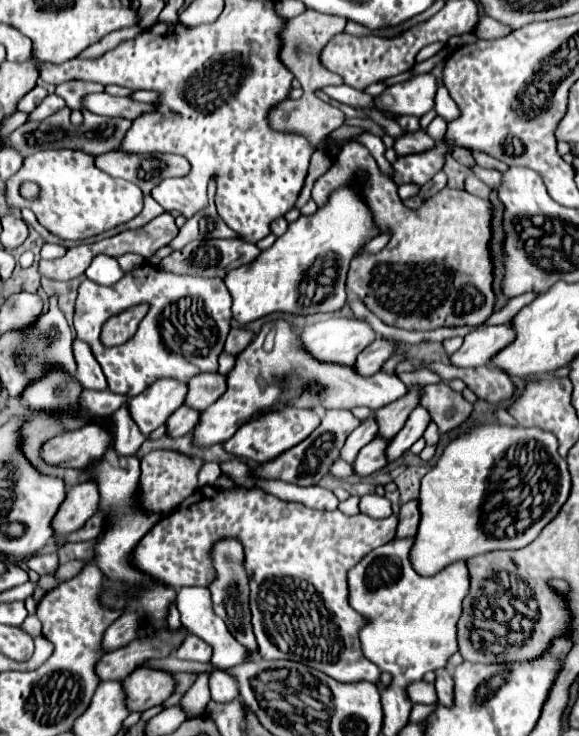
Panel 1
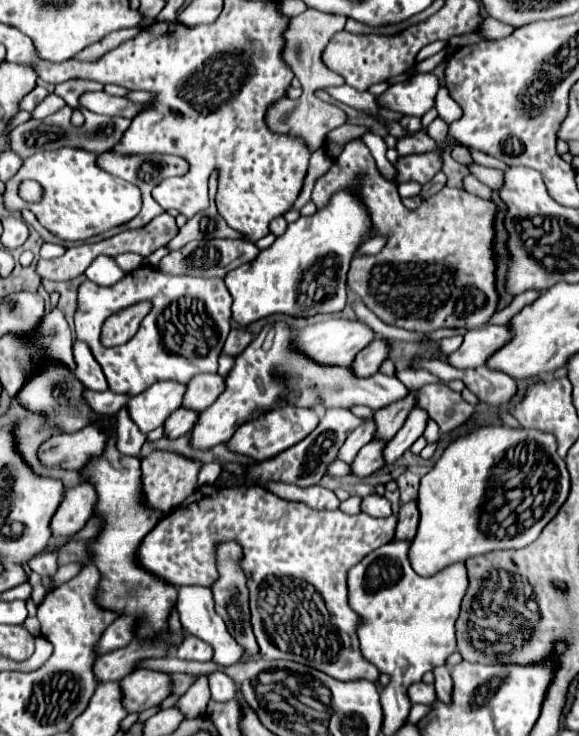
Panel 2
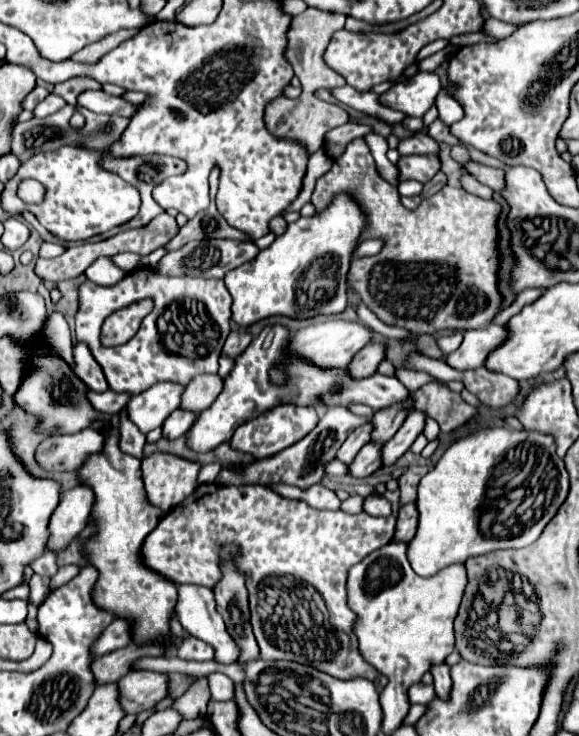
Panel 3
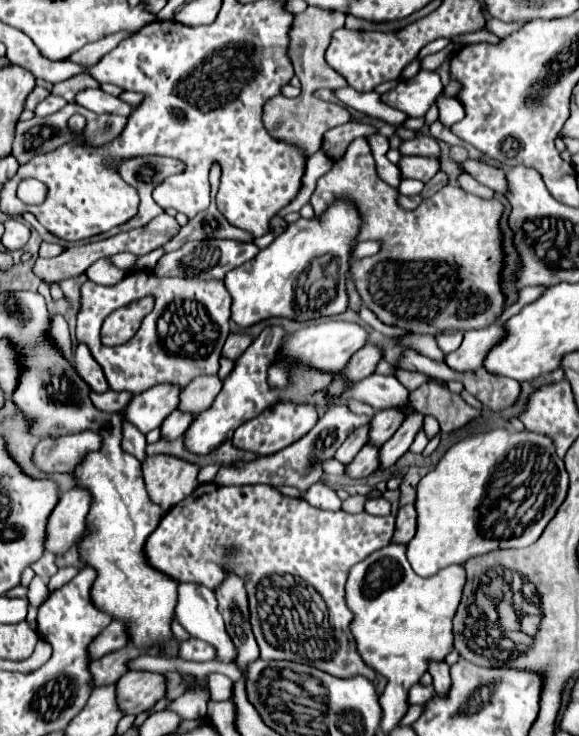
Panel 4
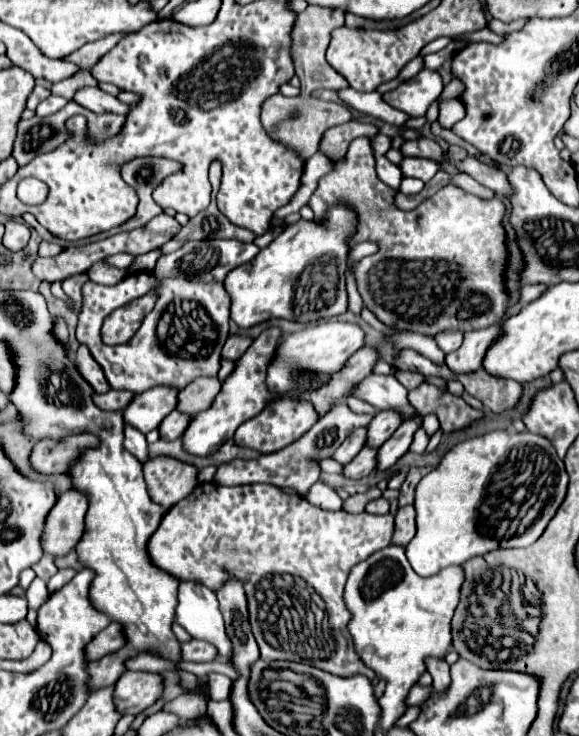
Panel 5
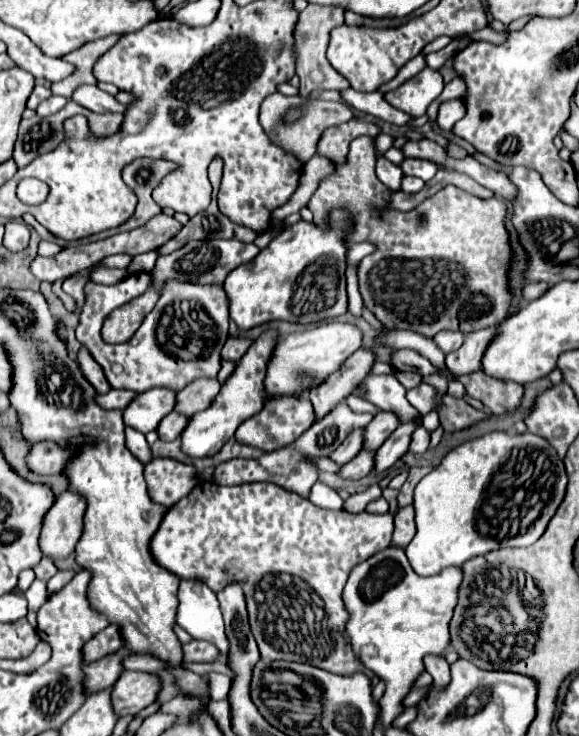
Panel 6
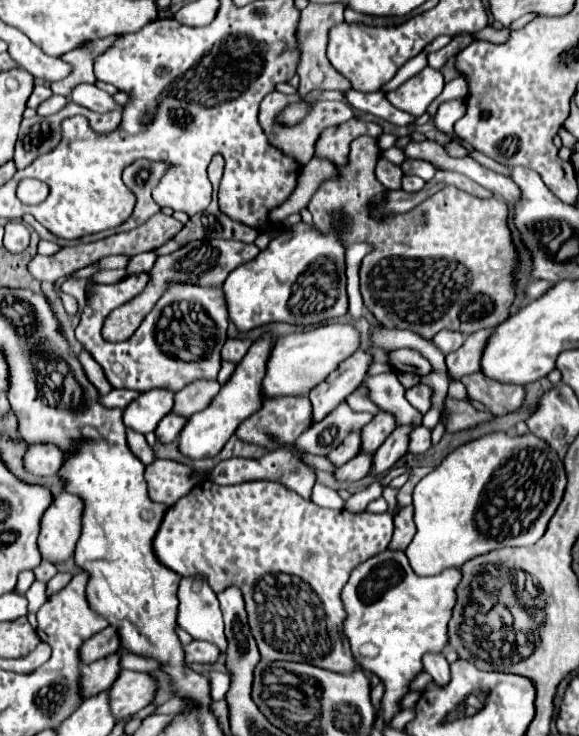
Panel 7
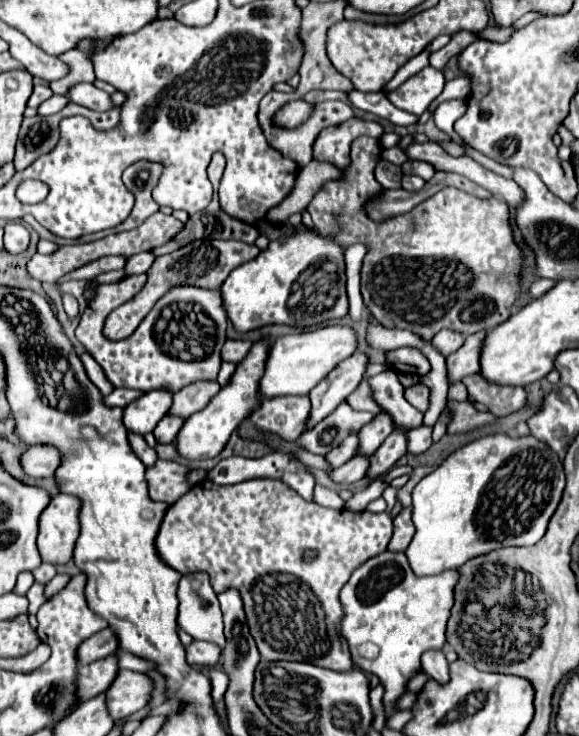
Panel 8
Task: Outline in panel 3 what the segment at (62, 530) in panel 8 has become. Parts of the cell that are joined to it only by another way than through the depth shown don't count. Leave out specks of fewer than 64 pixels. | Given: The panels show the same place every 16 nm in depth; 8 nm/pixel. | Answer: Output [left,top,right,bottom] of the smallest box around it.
[48,484,96,552]

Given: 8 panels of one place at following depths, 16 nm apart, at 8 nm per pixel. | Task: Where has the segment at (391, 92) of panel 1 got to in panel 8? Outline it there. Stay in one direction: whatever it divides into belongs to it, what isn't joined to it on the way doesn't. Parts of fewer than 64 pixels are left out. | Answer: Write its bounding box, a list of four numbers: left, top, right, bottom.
[388,66,444,116]

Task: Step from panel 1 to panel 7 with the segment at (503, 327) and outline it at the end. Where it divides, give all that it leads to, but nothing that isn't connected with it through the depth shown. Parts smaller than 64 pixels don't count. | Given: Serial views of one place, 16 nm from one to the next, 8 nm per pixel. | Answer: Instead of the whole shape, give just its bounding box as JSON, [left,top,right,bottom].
[446,330,492,380]

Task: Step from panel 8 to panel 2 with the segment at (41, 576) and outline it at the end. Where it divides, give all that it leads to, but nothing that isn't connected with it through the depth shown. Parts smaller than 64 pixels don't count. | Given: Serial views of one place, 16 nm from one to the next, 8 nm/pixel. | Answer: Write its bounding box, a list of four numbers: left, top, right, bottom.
[28,552,58,576]

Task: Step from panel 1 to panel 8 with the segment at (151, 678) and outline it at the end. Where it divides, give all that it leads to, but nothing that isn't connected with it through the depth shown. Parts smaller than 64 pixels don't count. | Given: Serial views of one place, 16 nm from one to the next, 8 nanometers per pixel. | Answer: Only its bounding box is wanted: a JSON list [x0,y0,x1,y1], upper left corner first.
[106,670,152,720]

